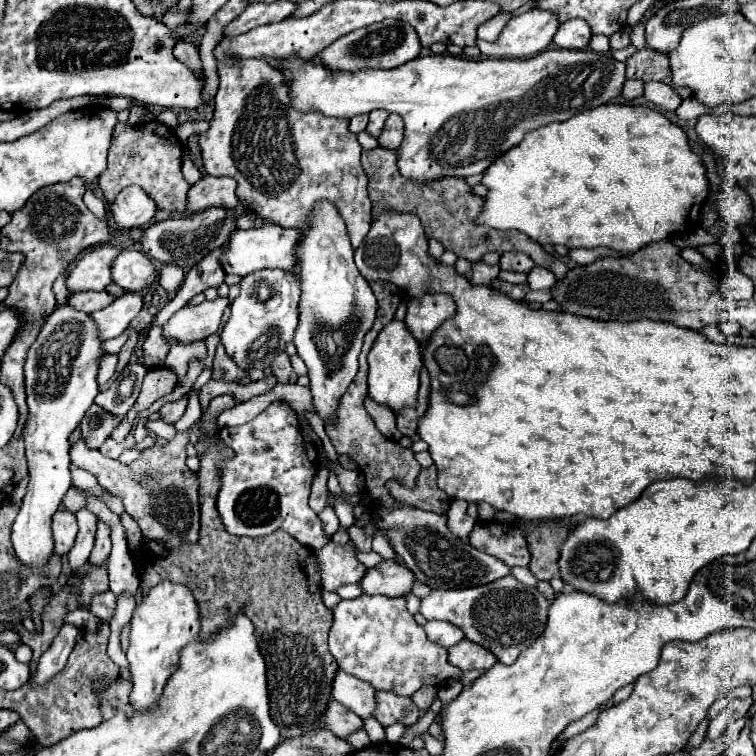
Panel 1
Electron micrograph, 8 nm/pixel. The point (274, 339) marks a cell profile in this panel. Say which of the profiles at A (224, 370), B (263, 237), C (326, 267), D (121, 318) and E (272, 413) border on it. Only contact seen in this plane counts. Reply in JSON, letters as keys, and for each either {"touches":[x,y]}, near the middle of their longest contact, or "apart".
{"A":{"touches":[238,363]},"B":{"touches":[267,268]},"C":{"touches":[298,307]},"D":"apart","E":"apart"}

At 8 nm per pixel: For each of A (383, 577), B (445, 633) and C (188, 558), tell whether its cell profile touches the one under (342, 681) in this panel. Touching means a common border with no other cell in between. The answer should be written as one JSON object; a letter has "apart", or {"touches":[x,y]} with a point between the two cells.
{"A":"apart","B":"apart","C":{"touches":[333,682]}}

